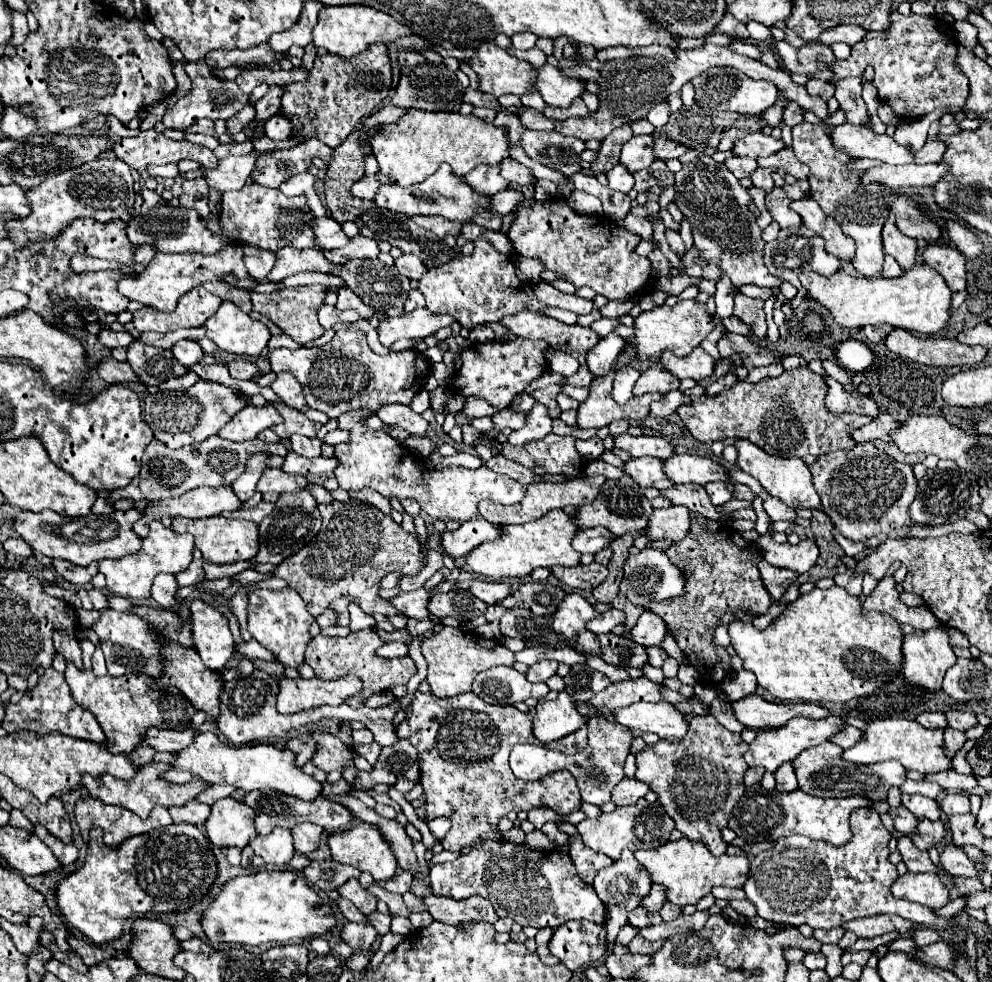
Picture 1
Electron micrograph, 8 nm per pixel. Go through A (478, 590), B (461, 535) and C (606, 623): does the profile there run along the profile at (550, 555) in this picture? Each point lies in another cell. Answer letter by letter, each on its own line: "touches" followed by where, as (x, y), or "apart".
A: touches (492, 580)
B: touches (488, 541)
C: apart

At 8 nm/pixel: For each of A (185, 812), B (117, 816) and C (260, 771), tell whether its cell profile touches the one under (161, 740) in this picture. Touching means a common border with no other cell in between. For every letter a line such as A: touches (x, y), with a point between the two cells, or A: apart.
A: apart
B: apart
C: touches (189, 744)

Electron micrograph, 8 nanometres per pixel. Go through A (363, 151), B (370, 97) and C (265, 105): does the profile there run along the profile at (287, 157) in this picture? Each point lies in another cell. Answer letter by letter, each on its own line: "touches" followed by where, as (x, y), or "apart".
A: touches (333, 157)
B: touches (321, 141)
C: apart

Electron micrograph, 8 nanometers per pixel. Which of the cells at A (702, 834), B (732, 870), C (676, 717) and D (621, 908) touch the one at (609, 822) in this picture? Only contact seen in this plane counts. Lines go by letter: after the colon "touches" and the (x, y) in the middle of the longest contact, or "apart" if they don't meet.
A: touches (667, 813)
B: touches (651, 848)
C: apart
D: touches (622, 851)

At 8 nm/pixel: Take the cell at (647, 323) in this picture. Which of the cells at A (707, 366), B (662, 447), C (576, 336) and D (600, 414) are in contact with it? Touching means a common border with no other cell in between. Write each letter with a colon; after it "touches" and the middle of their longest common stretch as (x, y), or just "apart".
A: touches (678, 355)
B: apart
C: apart
D: touches (634, 347)

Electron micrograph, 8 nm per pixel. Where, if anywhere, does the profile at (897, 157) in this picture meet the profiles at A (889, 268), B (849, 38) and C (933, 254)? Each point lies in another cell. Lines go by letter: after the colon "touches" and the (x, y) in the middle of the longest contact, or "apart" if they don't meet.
A: apart
B: apart
C: apart

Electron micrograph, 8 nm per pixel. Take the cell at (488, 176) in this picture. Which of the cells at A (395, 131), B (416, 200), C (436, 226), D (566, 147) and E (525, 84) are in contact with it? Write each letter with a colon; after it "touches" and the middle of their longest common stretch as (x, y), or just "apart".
A: touches (478, 165)
B: touches (475, 188)
C: apart
D: apart
E: apart

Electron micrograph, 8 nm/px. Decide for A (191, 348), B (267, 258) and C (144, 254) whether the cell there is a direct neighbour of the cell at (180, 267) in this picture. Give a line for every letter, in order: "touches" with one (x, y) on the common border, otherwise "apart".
A: apart
B: touches (243, 261)
C: touches (150, 263)

